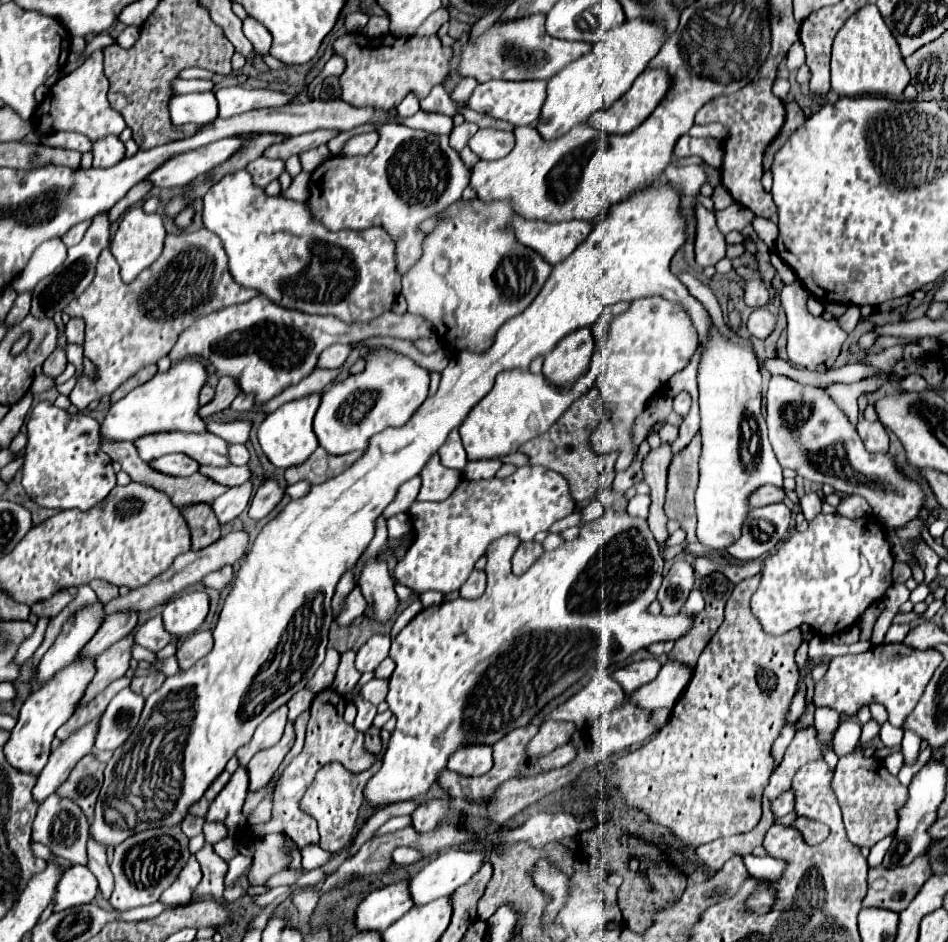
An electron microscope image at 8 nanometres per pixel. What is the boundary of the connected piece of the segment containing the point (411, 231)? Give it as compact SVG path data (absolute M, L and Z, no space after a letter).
M388 123L380 127L380 141L368 155L330 157L312 173L308 205L314 217L322 221L330 231L368 229L376 225L384 227L396 241L398 271L406 273L422 255L424 235L418 231L418 225L424 219L444 211L448 205L458 201L462 197L462 191L468 187L468 183L470 183L470 169L466 169L460 155L448 145L448 135L434 135L398 123Z

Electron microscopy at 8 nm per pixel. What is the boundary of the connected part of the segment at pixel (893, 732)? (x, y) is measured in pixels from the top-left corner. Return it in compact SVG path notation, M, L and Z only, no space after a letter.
M886 721L880 729L879 737L885 747L892 748L901 744L903 734L904 732L901 728L895 728Z

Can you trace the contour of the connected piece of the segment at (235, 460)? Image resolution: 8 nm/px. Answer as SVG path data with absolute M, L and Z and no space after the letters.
M230 445L230 463L232 465L246 465L250 459L250 453L246 449L246 445Z

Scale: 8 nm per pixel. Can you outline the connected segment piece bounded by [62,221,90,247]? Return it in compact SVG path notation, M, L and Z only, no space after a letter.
M84 221L84 223L78 223L76 227L68 229L68 233L64 233L64 235L62 235L62 241L64 241L64 245L66 245L66 247L72 247L72 245L80 243L80 239L84 237L84 233L86 233L88 225L90 225L90 221Z

